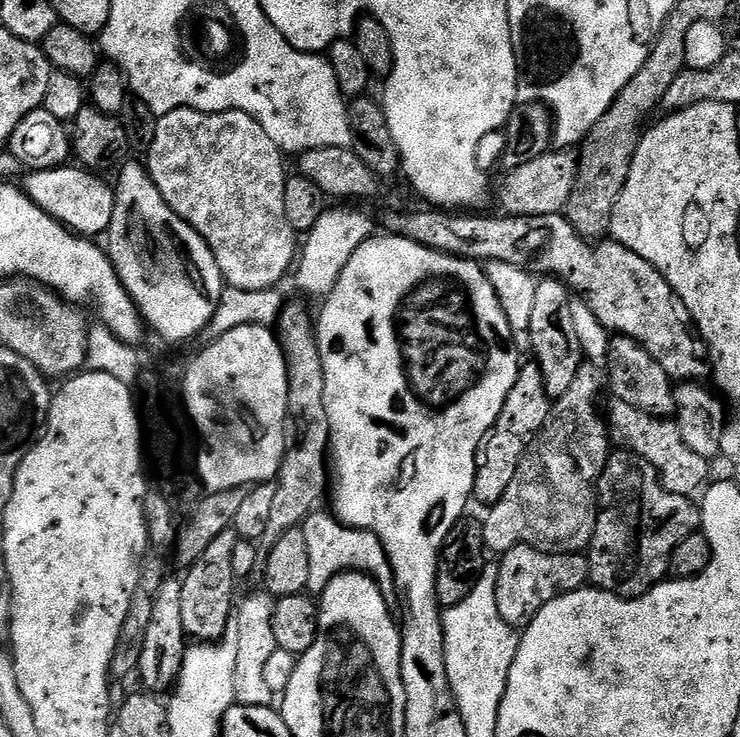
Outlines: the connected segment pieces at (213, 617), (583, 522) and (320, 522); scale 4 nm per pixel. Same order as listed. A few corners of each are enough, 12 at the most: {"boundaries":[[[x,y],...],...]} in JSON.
{"boundaries":[[[233,527],[181,579],[187,637],[221,640],[234,612]],[[580,365],[484,546],[583,553],[610,455],[601,369]],[[313,511],[302,523],[307,591],[362,572],[389,606],[396,580],[380,539]]]}

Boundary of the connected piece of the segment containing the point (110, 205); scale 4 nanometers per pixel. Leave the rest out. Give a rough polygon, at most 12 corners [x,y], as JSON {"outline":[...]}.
{"outline":[[66,164],[25,175],[38,207],[86,238],[107,233],[113,185]]}

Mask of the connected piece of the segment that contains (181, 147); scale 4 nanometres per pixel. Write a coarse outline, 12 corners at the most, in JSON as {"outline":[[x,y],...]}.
{"outline":[[250,114],[157,119],[147,170],[227,287],[298,255],[285,153]]}

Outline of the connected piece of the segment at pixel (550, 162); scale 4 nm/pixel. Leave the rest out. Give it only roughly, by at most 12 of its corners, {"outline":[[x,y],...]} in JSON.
{"outline":[[549,150],[511,169],[505,216],[563,213],[579,165]]}

